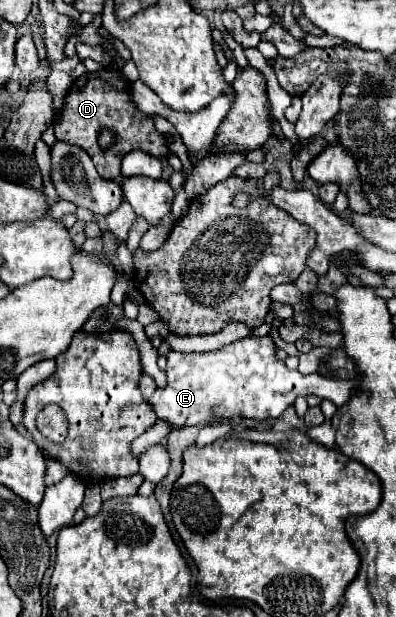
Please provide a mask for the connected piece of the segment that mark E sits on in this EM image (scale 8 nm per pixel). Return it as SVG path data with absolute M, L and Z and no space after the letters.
M270 335L248 337L234 341L222 349L208 353L176 353L166 355L166 387L156 389L150 397L150 405L158 419L170 425L170 431L206 425L216 419L252 417L252 419L278 419L298 395L318 395L330 399L334 405L344 405L354 393L352 381L326 379L324 375L312 373L302 375L290 371L284 361L276 355L276 343Z

